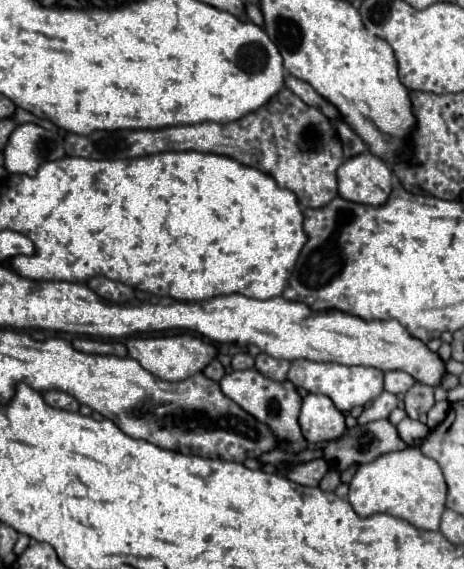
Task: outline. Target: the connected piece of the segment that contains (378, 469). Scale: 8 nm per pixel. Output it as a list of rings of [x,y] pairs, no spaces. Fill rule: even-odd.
[[[408,446],[362,464],[350,482],[348,502],[362,518],[386,512],[416,528],[438,530],[440,516],[446,510],[446,480],[436,460],[424,456],[418,446]]]

